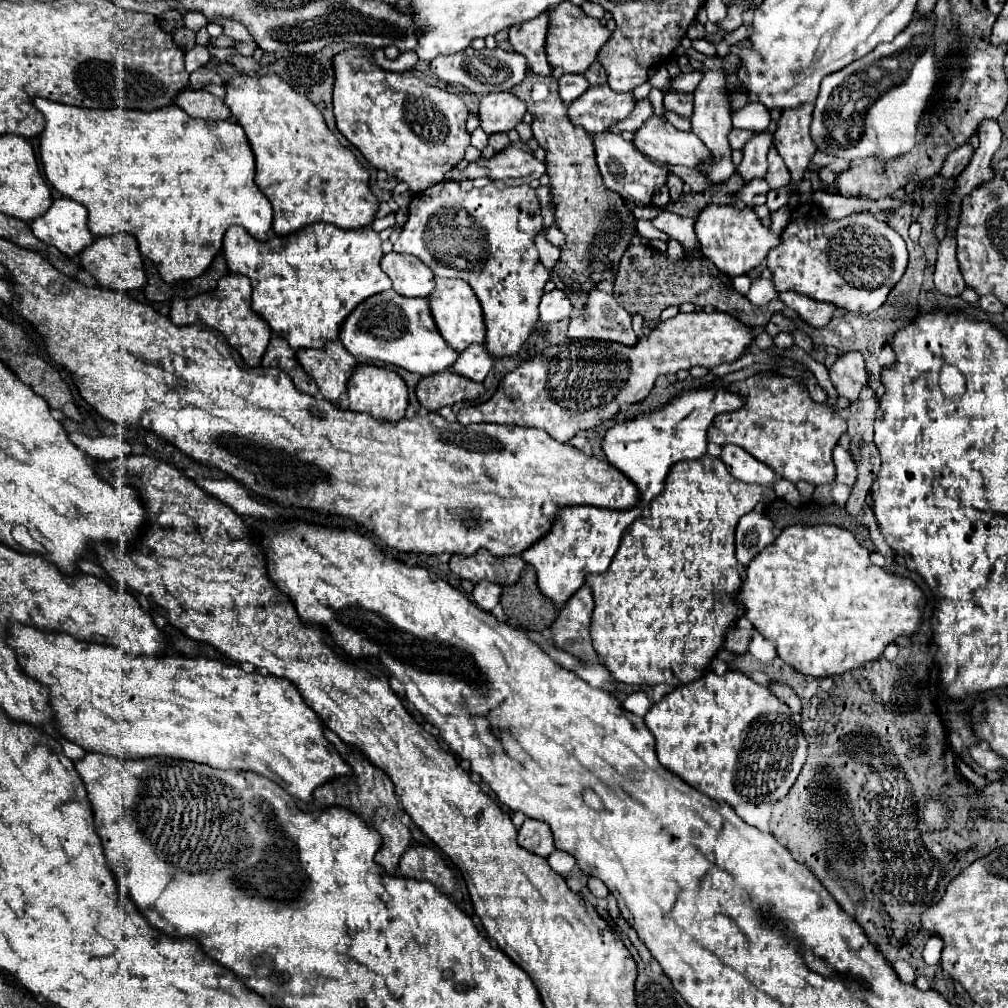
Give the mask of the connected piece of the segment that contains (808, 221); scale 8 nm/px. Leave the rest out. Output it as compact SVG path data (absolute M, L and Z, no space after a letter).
M798 205L794 211L792 211L792 219L788 223L788 227L782 231L782 243L778 247L774 247L770 253L768 253L768 269L772 271L772 281L774 281L774 287L776 291L796 291L796 293L802 293L802 295L808 295L810 299L816 299L816 301L822 301L822 303L830 303L838 309L846 309L846 311L864 311L864 313L870 313L870 311L876 311L888 297L888 293L892 291L892 287L900 281L900 277L904 275L906 271L906 265L908 265L908 251L906 251L906 243L904 239L894 231L890 229L884 221L876 219L876 215L872 213L852 213L844 219L838 219L838 221L830 221L816 205Z

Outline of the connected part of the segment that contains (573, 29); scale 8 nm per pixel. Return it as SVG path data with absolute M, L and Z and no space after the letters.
M570 1L558 3L558 7L550 7L550 11L546 11L546 13L548 13L548 17L550 17L550 21L548 21L548 35L546 35L546 45L544 45L548 63L550 63L552 67L562 69L564 73L584 73L584 71L596 61L596 55L598 55L600 47L608 41L610 31L608 31L598 19L588 17L588 15L582 11L582 7L576 7L576 5L570 3Z

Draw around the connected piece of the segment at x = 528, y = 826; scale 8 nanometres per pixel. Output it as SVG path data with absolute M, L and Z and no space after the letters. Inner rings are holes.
M536 819L524 821L524 825L518 831L518 843L520 843L520 847L524 847L530 853L536 853L540 857L548 857L556 849L550 827Z

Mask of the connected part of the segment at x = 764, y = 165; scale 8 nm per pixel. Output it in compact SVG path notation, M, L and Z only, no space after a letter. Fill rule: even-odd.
M756 133L742 149L742 163L736 167L736 173L742 175L742 179L748 183L752 179L764 179L768 173L768 161L766 153L772 145L772 135L768 133Z

